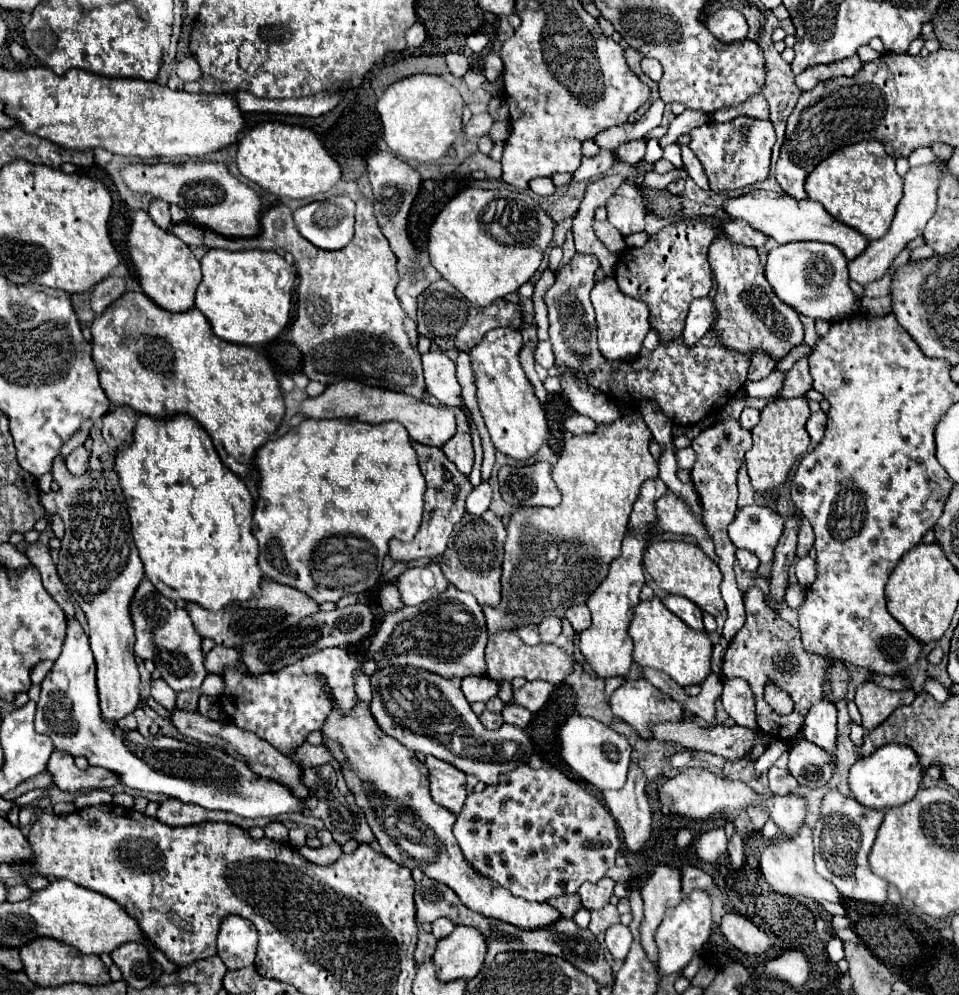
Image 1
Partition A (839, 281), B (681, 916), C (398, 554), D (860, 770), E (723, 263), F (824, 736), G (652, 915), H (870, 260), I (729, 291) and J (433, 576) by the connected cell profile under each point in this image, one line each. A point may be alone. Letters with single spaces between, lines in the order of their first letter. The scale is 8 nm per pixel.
A
B
C
D
E I
F
G
H
J

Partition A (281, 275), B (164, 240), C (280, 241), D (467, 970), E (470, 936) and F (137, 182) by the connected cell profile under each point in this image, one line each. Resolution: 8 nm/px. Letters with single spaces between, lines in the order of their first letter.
A
B
C
D E
F

